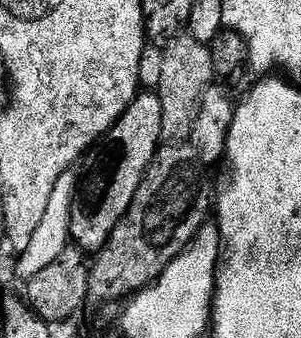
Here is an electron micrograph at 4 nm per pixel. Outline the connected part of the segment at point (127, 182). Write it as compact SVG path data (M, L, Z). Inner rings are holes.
M140 93L108 130L99 146L87 152L70 213L70 239L81 251L98 253L108 243L118 221L130 209L134 193L138 193L138 185L142 185L152 158L162 146L163 135L159 94Z

